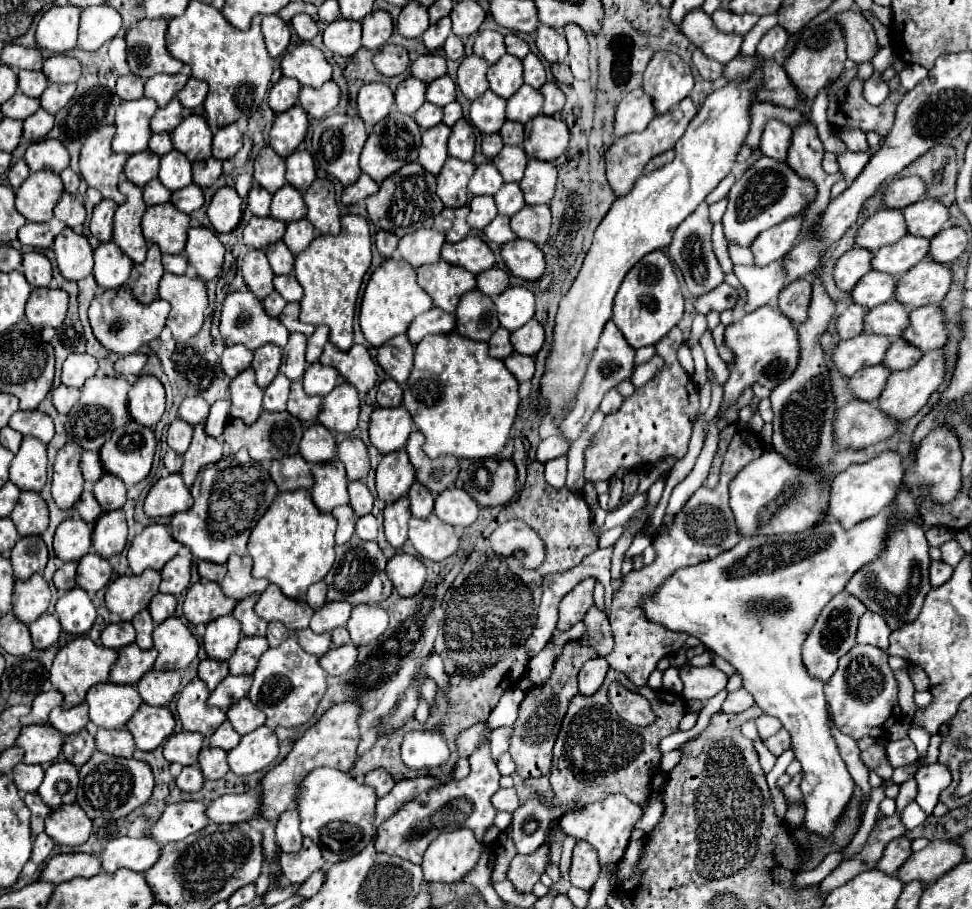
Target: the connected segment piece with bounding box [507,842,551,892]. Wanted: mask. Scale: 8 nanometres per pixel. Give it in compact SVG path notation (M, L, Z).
M545 842L533 854L527 854L527 856L517 854L511 860L507 876L509 876L509 880L515 884L515 888L519 892L531 892L531 888L539 882L541 874L547 870L549 858L551 858L551 844Z

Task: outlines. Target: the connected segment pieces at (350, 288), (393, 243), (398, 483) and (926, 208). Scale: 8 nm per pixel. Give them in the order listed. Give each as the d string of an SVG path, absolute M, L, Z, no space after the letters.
M341 216L341 232L337 236L317 236L307 250L295 256L295 276L305 290L301 300L301 320L313 326L329 326L329 342L347 350L353 344L353 316L357 294L365 272L371 266L371 234L363 216Z
M379 230L377 236L375 236L375 246L377 246L377 250L379 250L379 254L383 258L391 258L393 250L397 248L397 244L399 244L399 238L395 234L391 234L391 232Z
M399 450L383 456L377 466L375 480L377 480L377 494L381 500L395 502L407 496L415 480L415 472L411 468L411 462L407 460L407 452Z
M935 198L919 200L903 210L909 234L933 238L949 224L949 208Z

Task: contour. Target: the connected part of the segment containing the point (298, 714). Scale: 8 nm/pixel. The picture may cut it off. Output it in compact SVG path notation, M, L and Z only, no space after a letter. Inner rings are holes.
M287 638L275 648L269 648L259 658L259 664L253 672L253 686L249 692L249 700L267 716L275 718L283 728L295 728L309 722L315 714L319 700L327 690L327 672L321 668L319 658L305 652L297 640Z

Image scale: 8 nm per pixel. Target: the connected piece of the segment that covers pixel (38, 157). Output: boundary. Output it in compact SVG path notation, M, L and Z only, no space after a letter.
M45 138L27 148L25 162L29 164L31 172L51 170L59 174L69 166L69 152L63 144L59 144L59 140Z

